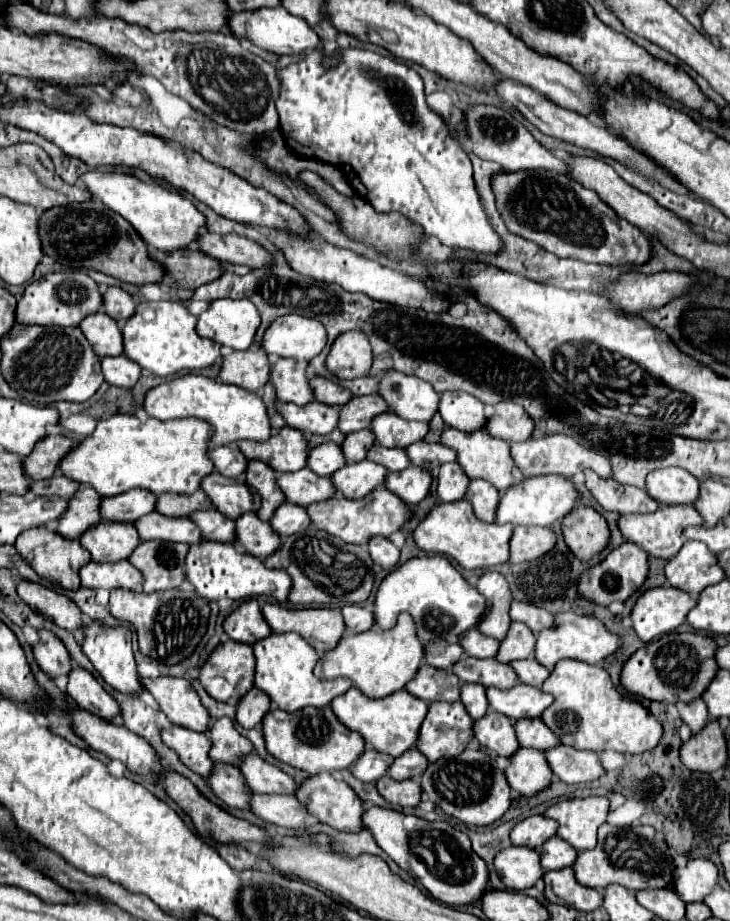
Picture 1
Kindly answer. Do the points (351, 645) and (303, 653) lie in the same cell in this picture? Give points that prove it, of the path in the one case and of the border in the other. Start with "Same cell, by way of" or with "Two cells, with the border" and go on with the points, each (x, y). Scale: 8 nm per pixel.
Two cells, with the border (321, 655), (320, 661), (317, 663), (317, 666), (314, 668), (313, 671), (313, 673), (318, 678), (349, 678), (354, 683), (354, 686)

